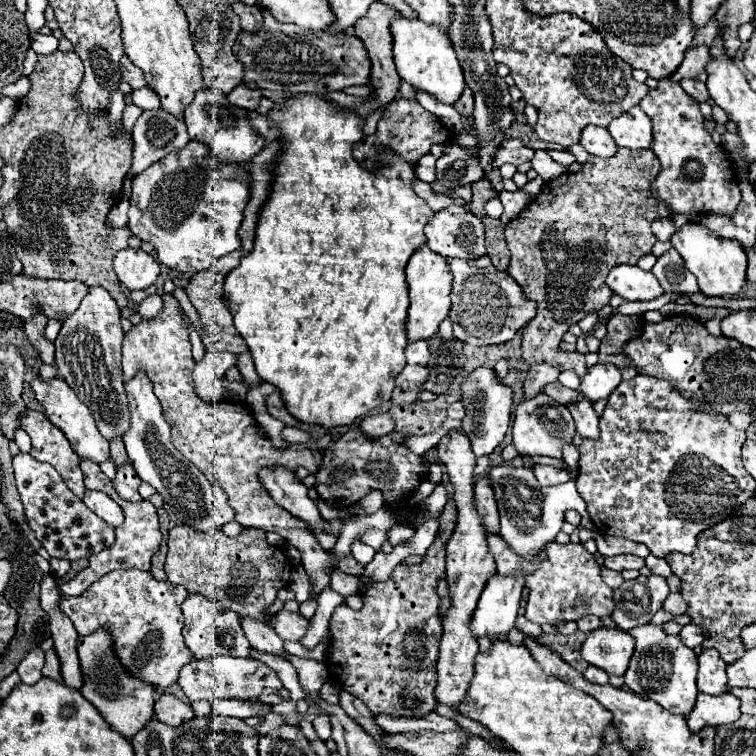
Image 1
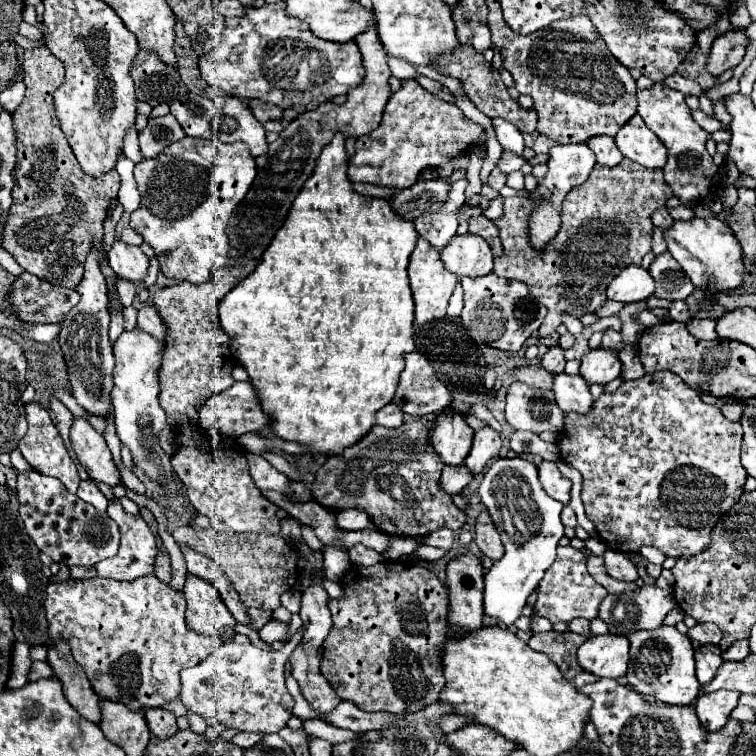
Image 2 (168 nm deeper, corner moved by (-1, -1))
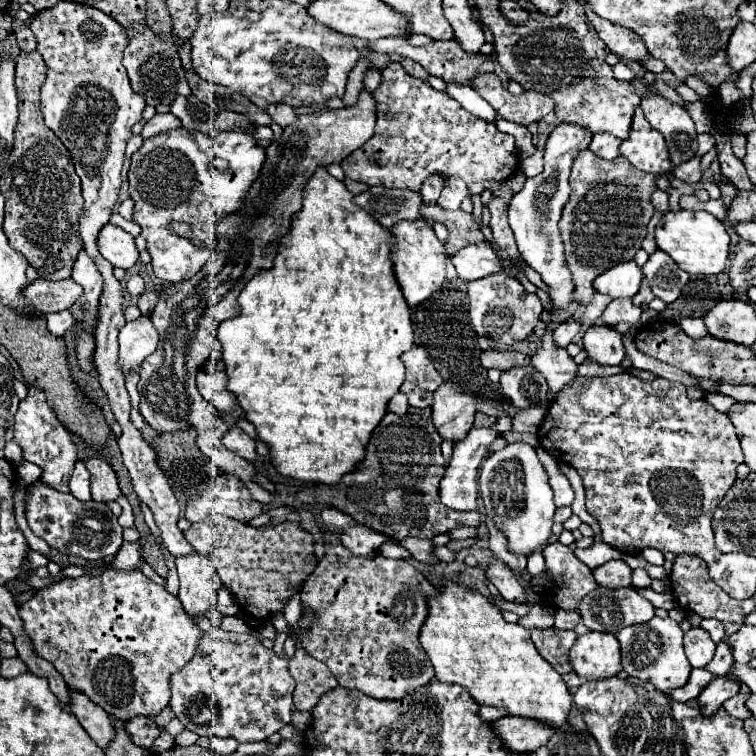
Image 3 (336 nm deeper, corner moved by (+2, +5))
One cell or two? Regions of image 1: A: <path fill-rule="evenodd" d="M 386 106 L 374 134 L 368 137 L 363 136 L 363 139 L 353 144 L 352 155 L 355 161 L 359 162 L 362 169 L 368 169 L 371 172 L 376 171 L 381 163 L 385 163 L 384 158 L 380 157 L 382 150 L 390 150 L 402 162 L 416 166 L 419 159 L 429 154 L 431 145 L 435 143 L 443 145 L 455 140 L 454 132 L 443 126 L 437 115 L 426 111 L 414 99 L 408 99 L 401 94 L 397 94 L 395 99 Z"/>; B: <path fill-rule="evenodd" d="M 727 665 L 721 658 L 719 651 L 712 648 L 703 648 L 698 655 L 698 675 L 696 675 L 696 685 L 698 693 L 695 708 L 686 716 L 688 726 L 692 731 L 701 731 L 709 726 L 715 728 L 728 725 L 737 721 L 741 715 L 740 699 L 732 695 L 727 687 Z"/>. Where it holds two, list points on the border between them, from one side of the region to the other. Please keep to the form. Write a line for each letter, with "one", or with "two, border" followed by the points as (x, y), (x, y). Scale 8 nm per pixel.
A: one
B: two, border (728, 691), (721, 694), (700, 693)

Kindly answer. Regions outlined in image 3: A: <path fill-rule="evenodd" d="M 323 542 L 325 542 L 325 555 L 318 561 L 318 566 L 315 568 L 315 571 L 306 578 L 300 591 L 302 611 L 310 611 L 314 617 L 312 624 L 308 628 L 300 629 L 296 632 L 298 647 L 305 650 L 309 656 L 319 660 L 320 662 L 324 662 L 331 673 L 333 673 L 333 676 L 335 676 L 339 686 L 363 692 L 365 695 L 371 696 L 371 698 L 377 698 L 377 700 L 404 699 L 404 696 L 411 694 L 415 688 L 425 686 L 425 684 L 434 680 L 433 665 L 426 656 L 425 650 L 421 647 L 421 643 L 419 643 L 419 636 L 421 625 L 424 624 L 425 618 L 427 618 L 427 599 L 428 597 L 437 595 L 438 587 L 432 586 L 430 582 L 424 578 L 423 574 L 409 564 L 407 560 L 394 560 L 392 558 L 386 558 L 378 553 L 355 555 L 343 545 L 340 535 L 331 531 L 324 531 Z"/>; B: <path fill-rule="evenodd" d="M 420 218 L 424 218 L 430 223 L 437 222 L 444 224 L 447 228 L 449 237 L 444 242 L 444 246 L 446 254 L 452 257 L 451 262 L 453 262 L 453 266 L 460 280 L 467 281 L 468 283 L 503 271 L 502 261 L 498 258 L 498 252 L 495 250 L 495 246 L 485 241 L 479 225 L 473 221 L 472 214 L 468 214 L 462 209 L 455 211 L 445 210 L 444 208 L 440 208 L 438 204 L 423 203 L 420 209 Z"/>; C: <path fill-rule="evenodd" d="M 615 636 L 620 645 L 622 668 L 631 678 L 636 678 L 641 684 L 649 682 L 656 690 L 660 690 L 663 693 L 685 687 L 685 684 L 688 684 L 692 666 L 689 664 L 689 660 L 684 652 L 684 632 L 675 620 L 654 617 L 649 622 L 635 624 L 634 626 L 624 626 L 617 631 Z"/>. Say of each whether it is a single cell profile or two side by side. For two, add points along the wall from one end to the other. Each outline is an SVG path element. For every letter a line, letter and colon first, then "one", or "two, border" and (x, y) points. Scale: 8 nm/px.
A: one
B: two, border (484, 241), (465, 245), (452, 257)
C: one

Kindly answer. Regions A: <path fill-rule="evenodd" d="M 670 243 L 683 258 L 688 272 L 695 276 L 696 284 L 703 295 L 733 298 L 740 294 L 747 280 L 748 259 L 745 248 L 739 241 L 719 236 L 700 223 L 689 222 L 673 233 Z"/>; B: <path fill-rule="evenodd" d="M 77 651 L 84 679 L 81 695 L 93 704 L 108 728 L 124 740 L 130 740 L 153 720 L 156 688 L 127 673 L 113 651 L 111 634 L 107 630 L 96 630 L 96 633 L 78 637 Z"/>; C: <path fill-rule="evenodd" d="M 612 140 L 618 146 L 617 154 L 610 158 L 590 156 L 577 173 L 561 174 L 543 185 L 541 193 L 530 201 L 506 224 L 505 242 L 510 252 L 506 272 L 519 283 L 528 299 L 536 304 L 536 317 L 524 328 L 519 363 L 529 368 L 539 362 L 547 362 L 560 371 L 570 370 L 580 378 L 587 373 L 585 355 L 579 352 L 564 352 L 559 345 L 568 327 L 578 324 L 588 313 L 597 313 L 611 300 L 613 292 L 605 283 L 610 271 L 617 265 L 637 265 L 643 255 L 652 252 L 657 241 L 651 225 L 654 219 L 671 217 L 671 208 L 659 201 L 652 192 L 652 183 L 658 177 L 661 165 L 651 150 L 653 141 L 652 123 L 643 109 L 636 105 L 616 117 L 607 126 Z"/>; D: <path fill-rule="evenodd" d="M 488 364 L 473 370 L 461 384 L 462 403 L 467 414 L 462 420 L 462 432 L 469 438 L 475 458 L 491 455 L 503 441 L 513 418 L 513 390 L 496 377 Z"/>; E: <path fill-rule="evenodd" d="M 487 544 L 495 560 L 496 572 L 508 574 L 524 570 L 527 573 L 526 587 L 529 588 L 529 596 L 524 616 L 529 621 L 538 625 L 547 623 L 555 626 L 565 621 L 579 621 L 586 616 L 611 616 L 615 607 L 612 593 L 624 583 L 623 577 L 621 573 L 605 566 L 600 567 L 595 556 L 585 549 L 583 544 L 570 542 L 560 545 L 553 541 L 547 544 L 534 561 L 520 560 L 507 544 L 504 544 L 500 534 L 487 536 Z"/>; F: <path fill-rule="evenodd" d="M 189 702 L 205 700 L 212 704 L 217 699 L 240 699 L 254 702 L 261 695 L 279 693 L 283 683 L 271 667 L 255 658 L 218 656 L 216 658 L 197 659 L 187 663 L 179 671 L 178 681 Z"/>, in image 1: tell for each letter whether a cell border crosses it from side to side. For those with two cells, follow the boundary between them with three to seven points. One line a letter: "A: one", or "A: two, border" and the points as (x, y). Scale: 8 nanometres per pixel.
A: one
B: one
C: two, border (618, 148), (634, 149), (650, 150)
D: one
E: two, border (600, 567), (599, 572), (602, 580), (613, 590)
F: one

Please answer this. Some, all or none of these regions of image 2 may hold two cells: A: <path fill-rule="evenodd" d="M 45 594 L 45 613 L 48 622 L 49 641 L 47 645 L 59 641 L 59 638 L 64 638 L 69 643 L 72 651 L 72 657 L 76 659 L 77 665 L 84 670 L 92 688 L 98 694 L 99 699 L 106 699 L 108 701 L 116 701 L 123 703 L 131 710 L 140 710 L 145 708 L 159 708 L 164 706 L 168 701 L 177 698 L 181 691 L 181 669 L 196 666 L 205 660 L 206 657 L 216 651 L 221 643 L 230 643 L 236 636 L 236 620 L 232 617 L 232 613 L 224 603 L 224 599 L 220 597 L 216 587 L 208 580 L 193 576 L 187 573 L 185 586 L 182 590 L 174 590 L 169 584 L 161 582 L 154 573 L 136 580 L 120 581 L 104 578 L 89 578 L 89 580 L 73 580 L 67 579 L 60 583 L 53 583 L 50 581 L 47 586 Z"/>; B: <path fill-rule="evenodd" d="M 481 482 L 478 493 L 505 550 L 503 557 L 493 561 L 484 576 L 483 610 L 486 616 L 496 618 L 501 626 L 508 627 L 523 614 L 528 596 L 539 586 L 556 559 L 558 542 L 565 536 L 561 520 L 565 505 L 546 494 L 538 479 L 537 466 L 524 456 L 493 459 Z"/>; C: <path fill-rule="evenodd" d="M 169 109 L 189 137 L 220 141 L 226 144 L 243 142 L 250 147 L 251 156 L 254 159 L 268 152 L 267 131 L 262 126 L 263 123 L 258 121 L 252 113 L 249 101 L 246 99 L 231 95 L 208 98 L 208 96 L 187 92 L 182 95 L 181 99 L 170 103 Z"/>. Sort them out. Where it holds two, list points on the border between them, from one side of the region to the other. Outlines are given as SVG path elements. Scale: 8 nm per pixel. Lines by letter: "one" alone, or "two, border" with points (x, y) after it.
A: two, border (180, 591), (186, 603), (185, 624), (195, 633), (215, 636), (221, 642)
B: one
C: one

